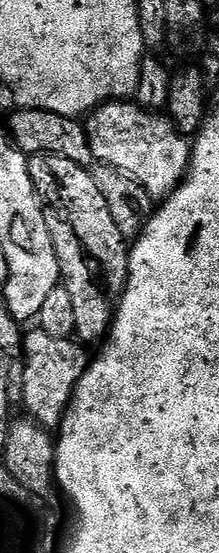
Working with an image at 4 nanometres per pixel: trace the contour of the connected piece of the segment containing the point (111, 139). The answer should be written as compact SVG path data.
M135 101L101 103L87 116L86 130L93 160L129 175L152 197L164 197L171 193L184 178L188 160L192 158L189 140L181 135L171 118L145 111Z

